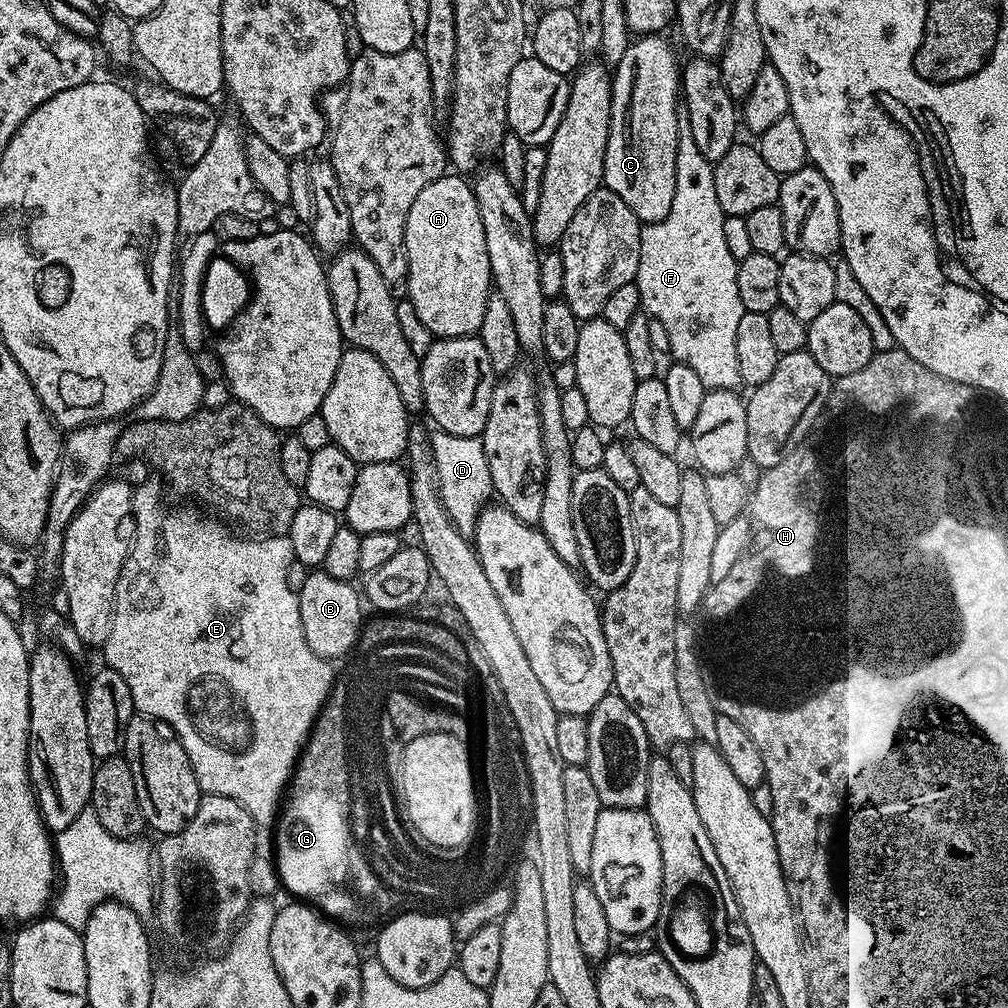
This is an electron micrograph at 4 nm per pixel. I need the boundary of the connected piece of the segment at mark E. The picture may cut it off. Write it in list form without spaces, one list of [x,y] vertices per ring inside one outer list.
[[[159,479],[156,480],[148,480],[140,485],[137,483],[132,494],[134,539],[128,549],[128,557],[124,559],[122,574],[118,578],[110,634],[102,646],[103,663],[118,674],[122,674],[126,686],[130,686],[133,709],[139,715],[157,722],[165,720],[169,724],[167,727],[174,733],[175,739],[180,741],[180,745],[190,758],[190,766],[198,778],[201,793],[231,794],[234,802],[238,802],[246,809],[257,826],[268,823],[271,825],[277,819],[286,785],[289,783],[293,768],[296,767],[312,721],[320,712],[322,698],[327,697],[330,689],[329,665],[322,662],[320,656],[314,654],[314,650],[310,650],[310,646],[304,645],[302,618],[298,614],[298,595],[294,591],[294,584],[288,581],[288,571],[294,568],[292,543],[286,534],[268,534],[263,538],[235,536],[219,524],[221,523],[219,519],[207,520],[196,512],[176,512],[173,516],[164,516],[164,496],[160,493],[162,484]]]

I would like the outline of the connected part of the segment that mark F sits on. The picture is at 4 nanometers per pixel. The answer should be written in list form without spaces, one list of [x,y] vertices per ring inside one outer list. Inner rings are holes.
[[[683,102],[677,104],[678,110],[678,162],[676,163],[676,173],[674,174],[674,202],[670,206],[670,214],[653,224],[643,225],[640,229],[640,257],[638,258],[638,270],[636,271],[635,283],[640,291],[640,303],[643,311],[647,312],[651,319],[662,322],[662,327],[670,338],[670,356],[673,361],[690,366],[694,374],[702,381],[702,386],[706,390],[714,388],[731,388],[733,390],[741,387],[740,375],[738,374],[738,349],[736,348],[738,339],[738,321],[744,313],[742,298],[738,298],[738,274],[736,273],[737,260],[734,254],[726,247],[726,237],[722,234],[724,225],[724,211],[718,202],[718,193],[714,191],[714,164],[698,150],[694,143],[694,133],[690,131],[690,114],[686,110]]]

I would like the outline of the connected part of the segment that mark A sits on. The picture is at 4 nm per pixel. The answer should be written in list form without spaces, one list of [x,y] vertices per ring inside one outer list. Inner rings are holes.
[[[445,174],[430,182],[430,186],[414,198],[414,206],[410,206],[404,241],[408,259],[406,296],[418,318],[422,318],[426,330],[430,330],[436,338],[477,335],[486,311],[486,298],[494,290],[494,285],[490,254],[486,254],[486,234],[482,234],[482,214],[478,214],[478,202],[472,193],[471,183],[460,174]]]

